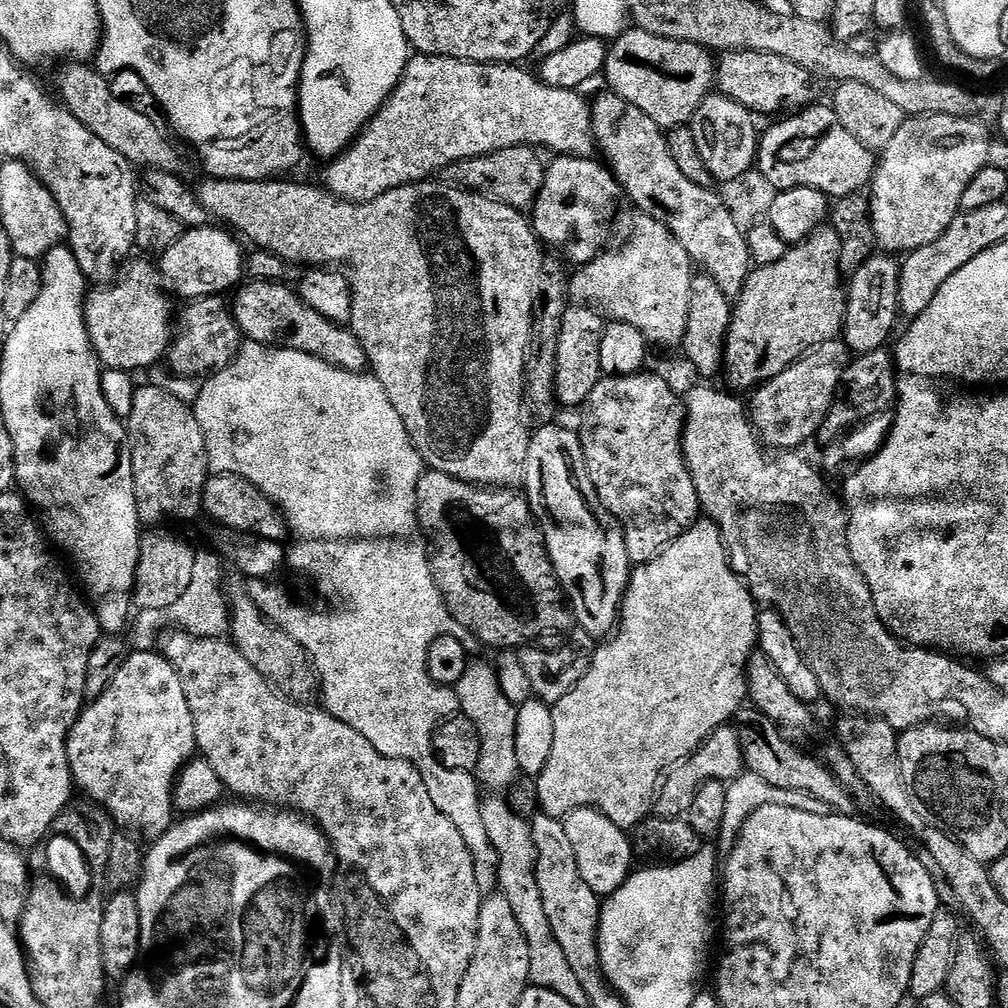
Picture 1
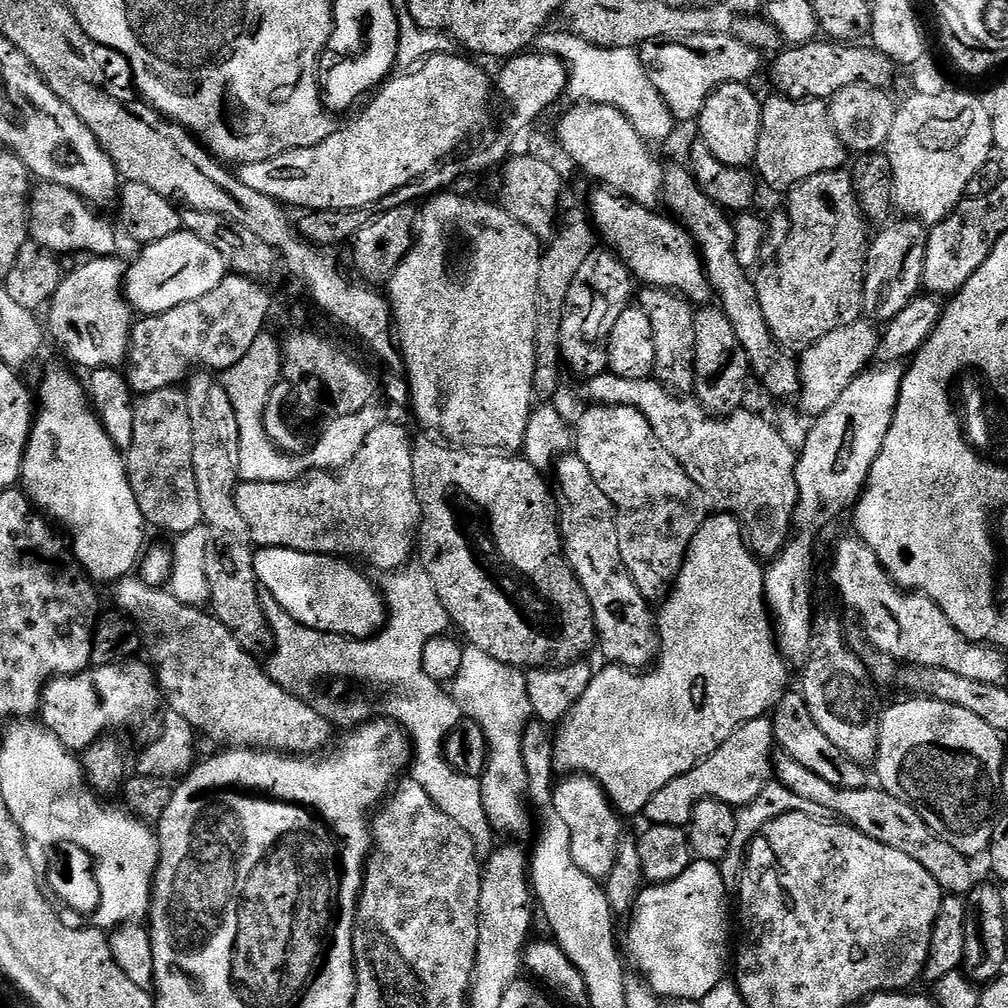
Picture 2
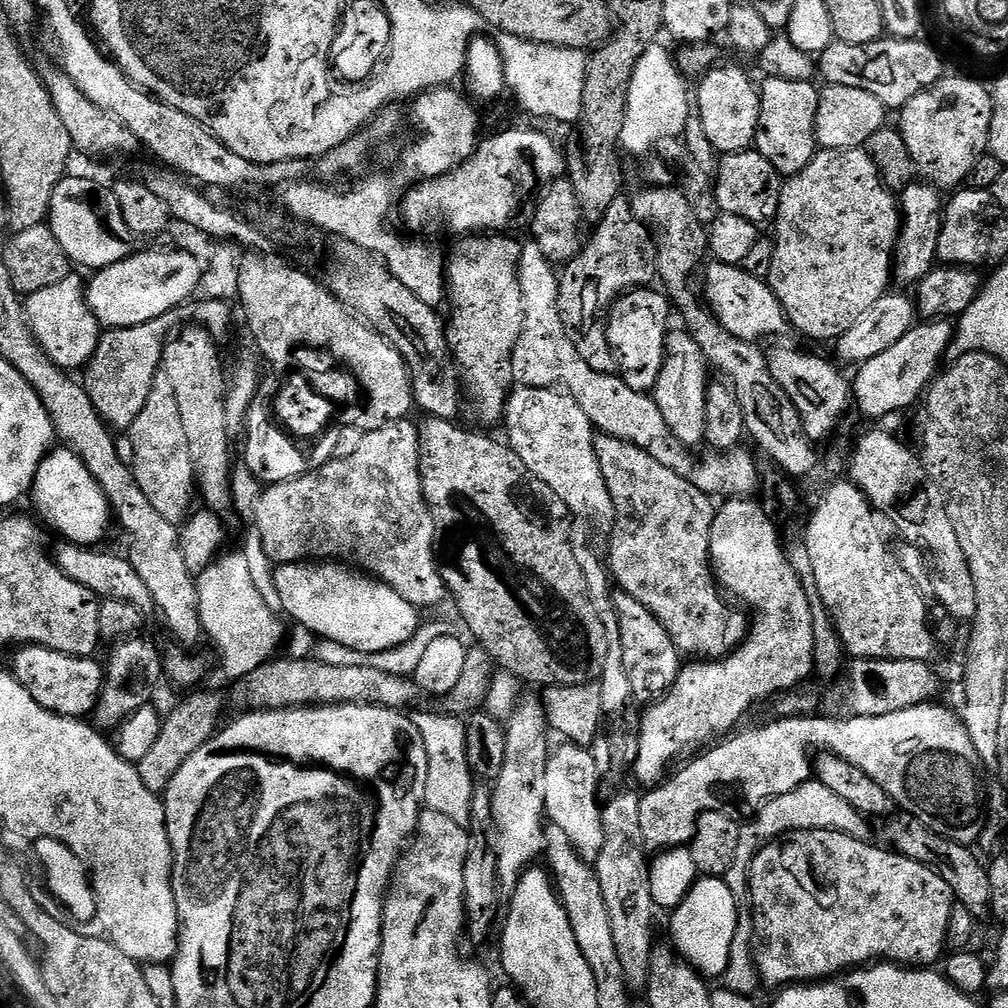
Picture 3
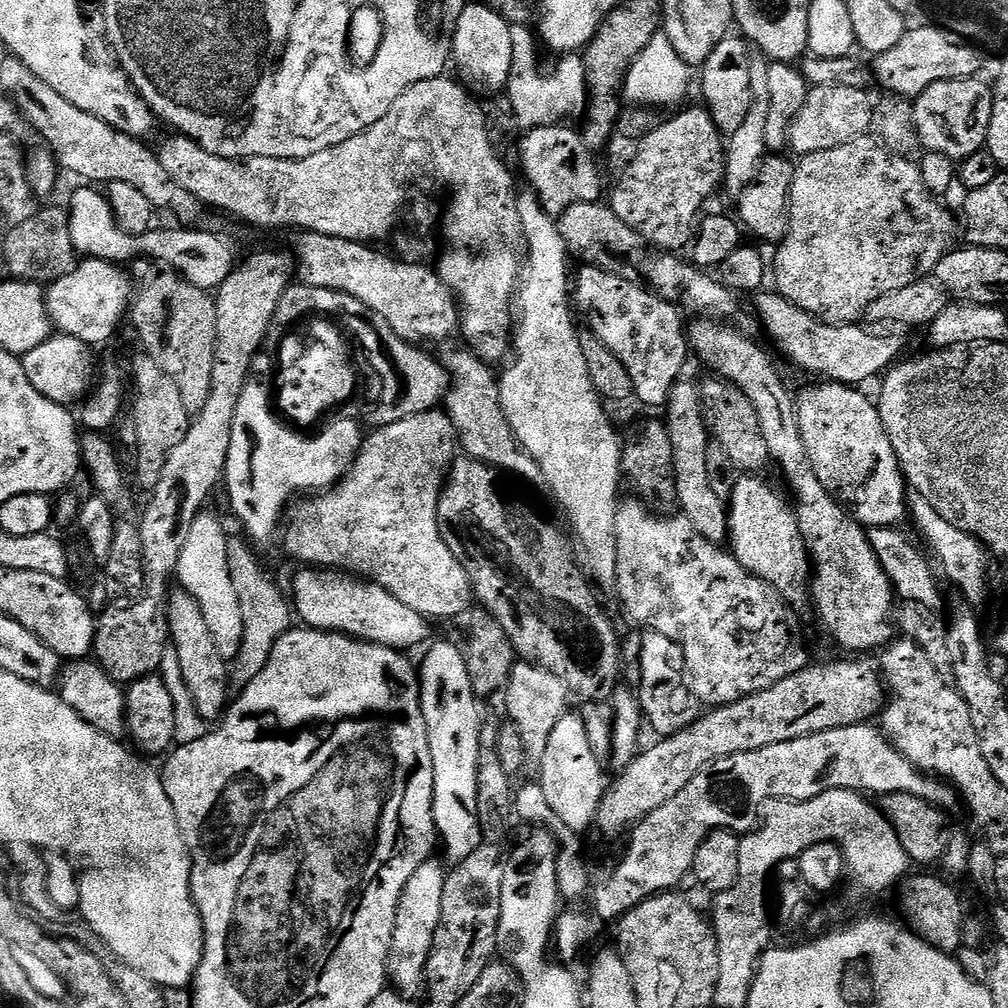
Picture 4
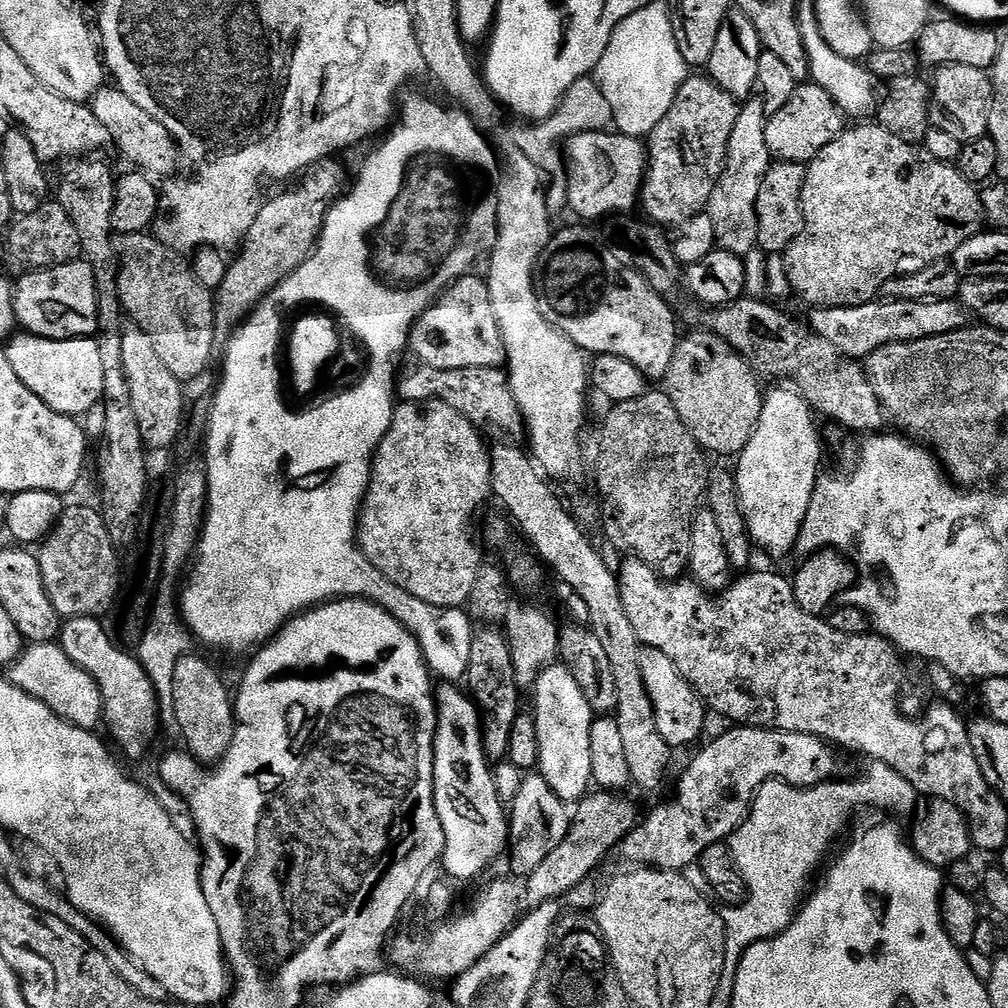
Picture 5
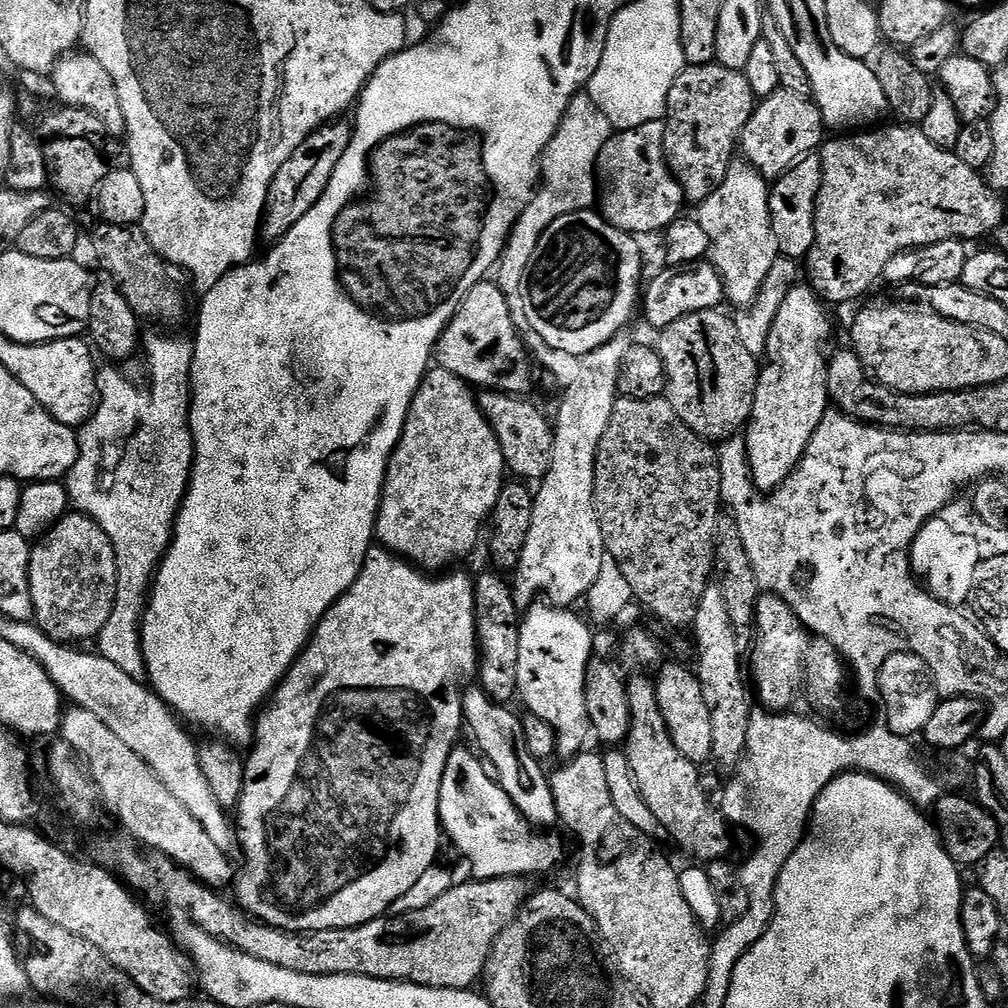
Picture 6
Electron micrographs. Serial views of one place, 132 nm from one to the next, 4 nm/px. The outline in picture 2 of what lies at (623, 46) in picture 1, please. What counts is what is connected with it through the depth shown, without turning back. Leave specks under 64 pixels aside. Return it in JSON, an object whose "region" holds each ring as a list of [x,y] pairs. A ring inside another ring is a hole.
{"region":[[[734,35],[726,36],[689,36],[683,40],[651,40],[639,45],[638,53],[645,66],[650,81],[657,87],[658,93],[665,99],[666,106],[674,120],[695,120],[706,106],[710,94],[723,84],[748,84],[760,72],[762,53],[754,46],[746,46]]]}

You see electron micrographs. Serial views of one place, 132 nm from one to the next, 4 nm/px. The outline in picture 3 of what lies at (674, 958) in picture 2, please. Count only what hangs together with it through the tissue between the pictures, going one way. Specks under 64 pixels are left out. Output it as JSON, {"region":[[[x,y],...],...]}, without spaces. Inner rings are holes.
{"region":[[[705,876],[697,879],[692,889],[685,894],[681,904],[671,913],[671,947],[675,949],[683,963],[695,968],[705,978],[723,977],[726,966],[730,962],[730,950],[734,946],[734,934],[738,930],[742,915],[742,909],[736,904],[739,904],[738,897],[730,890],[727,879],[718,876]]]}

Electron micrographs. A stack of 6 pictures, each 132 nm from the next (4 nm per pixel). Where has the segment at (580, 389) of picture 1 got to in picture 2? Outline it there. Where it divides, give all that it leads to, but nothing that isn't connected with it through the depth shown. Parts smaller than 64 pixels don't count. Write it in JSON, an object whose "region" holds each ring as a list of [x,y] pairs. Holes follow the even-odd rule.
{"region":[[[597,250],[586,258],[582,270],[574,274],[574,282],[570,282],[570,294],[566,294],[566,306],[562,314],[562,334],[560,335],[560,355],[563,363],[576,376],[584,376],[585,381],[590,381],[596,376],[608,372],[608,339],[614,330],[614,322],[622,315],[622,310],[630,307],[628,300],[632,296],[634,277],[631,270],[624,265],[624,261],[611,250]]]}

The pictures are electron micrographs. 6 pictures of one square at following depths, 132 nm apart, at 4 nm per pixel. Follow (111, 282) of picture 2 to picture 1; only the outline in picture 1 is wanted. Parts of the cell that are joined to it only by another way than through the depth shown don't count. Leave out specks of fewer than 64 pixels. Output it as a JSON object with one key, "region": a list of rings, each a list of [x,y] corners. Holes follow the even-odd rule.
{"region":[[[133,259],[115,282],[93,287],[84,301],[90,342],[105,369],[131,374],[135,368],[151,369],[165,359],[174,339],[173,297],[162,283],[159,267],[151,259],[140,259],[144,260]]]}

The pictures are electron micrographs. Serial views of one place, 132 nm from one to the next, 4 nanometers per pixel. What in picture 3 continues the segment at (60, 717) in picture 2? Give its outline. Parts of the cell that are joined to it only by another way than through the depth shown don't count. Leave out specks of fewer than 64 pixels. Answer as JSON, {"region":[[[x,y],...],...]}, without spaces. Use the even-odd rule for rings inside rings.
{"region":[[[25,644],[16,654],[10,671],[34,702],[60,716],[84,718],[95,711],[105,678],[105,669],[96,665],[95,659],[62,654],[37,644]]]}

